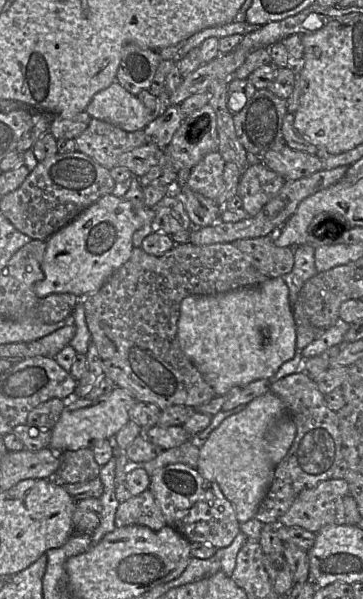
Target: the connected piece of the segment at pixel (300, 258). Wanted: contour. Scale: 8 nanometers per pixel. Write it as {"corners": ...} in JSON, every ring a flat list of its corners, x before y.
{"corners":[[299,245,293,247,294,264,292,270,283,276,289,289,289,302,291,307,296,303,303,285,318,271,315,268,315,247]]}

